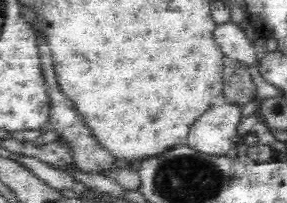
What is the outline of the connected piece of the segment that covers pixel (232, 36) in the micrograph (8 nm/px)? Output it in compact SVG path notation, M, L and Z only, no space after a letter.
M231 21L227 24L216 25L213 29L213 37L224 56L243 61L249 66L255 62L254 45L247 39L241 26Z

